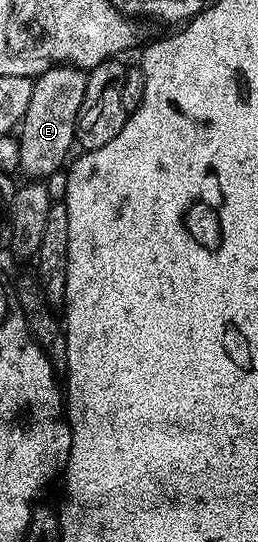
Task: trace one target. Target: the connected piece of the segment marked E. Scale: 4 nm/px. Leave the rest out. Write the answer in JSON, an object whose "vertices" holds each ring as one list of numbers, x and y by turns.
{"vertices":[[68,63,52,65,33,81,31,103,27,103,25,118,19,126,20,172,26,173,24,175,26,178,46,179,53,172,61,171,70,160,69,148,74,148,75,145,77,112,83,103,83,95,86,91,86,70]]}

